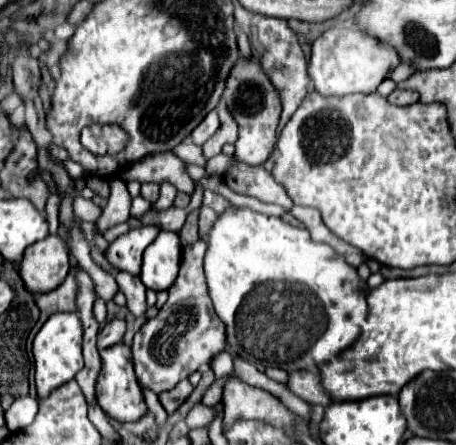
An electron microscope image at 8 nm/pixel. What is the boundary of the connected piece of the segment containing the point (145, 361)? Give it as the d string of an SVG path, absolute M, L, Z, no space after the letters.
M204 241L184 247L180 275L168 289L168 301L158 315L148 319L134 335L132 355L136 377L140 385L150 387L156 393L172 389L180 379L186 379L202 365L208 365L212 357L226 349L226 327L214 313L202 269L206 249L208 245Z

